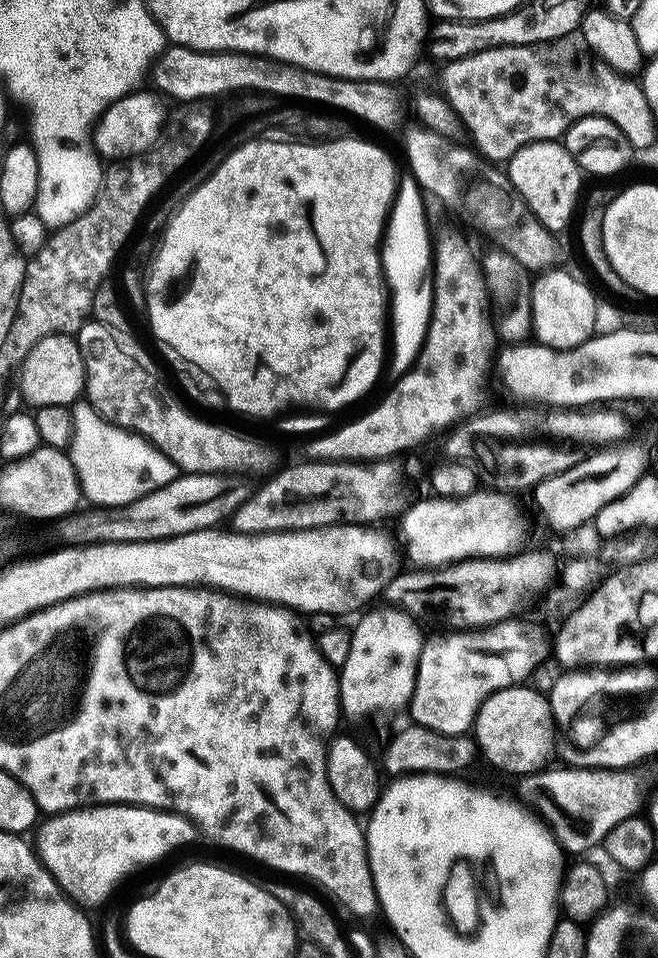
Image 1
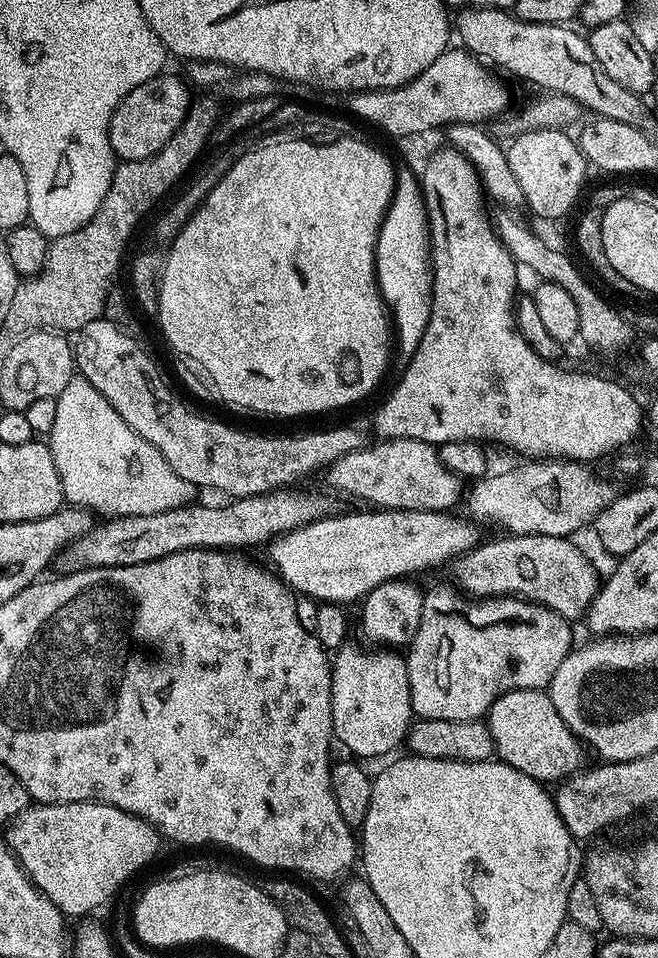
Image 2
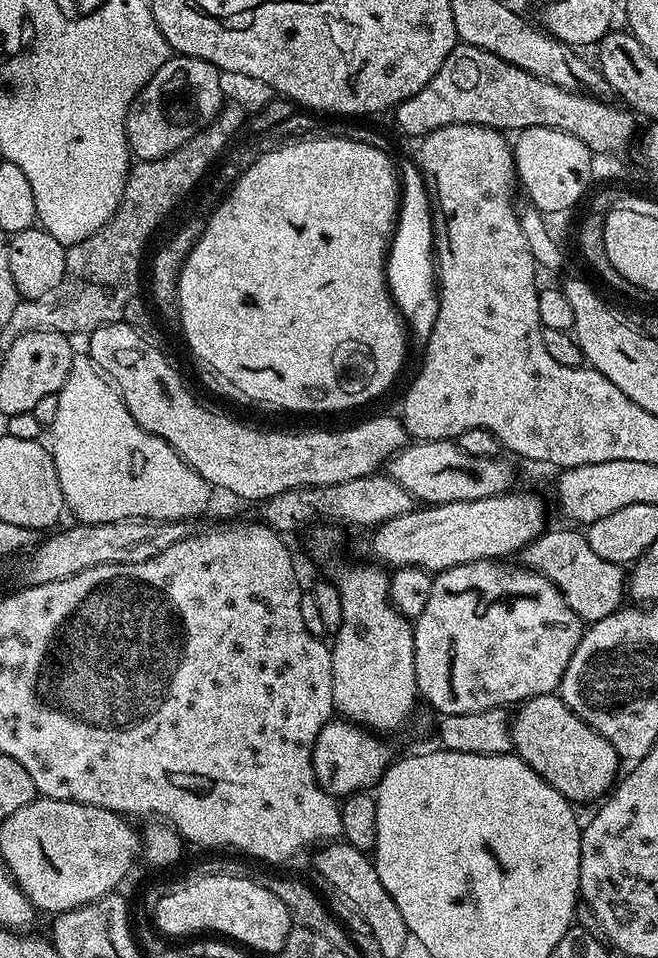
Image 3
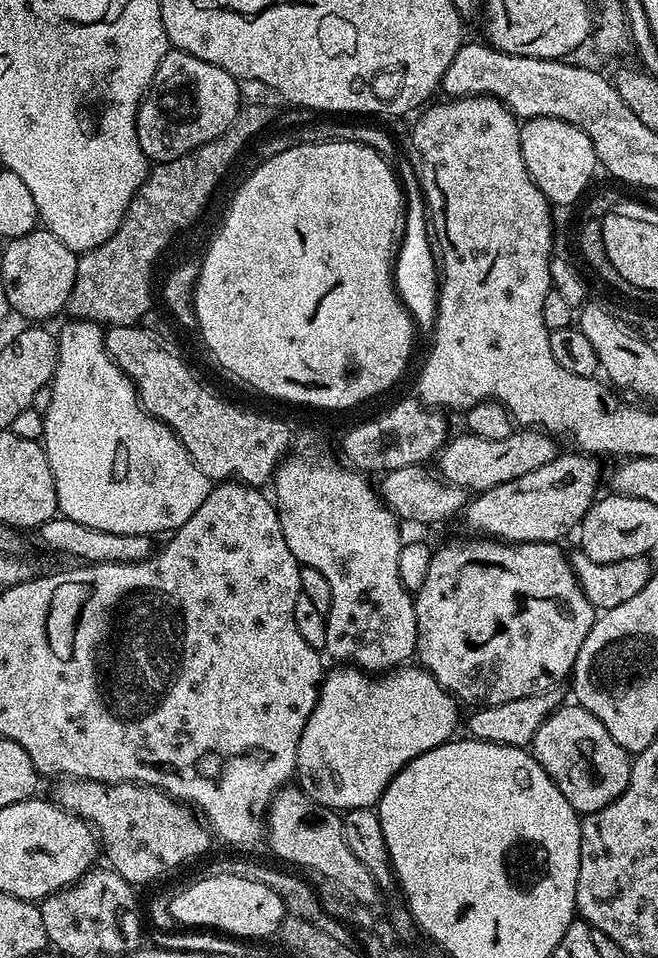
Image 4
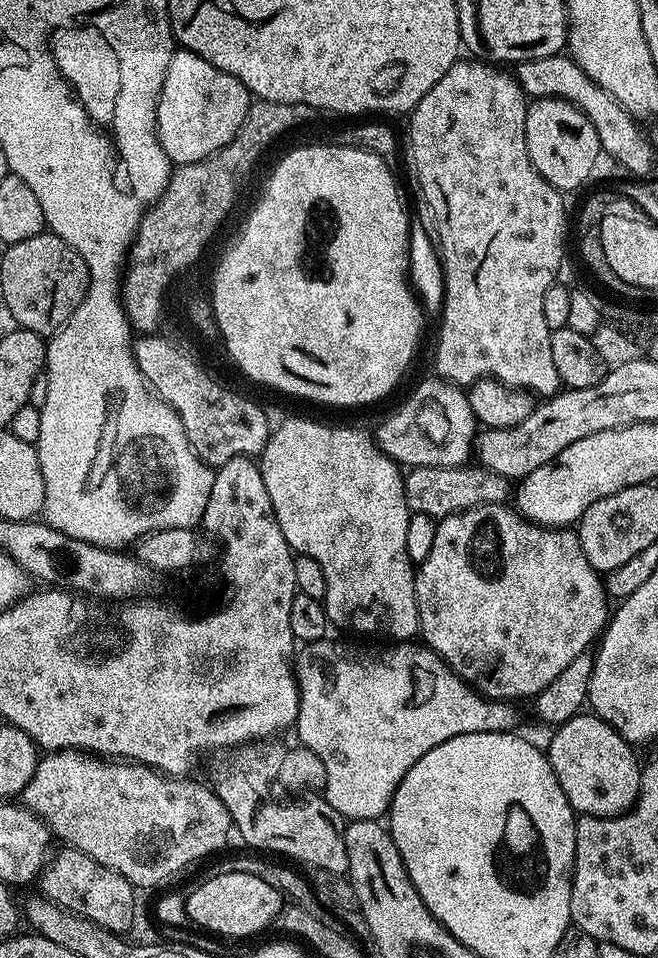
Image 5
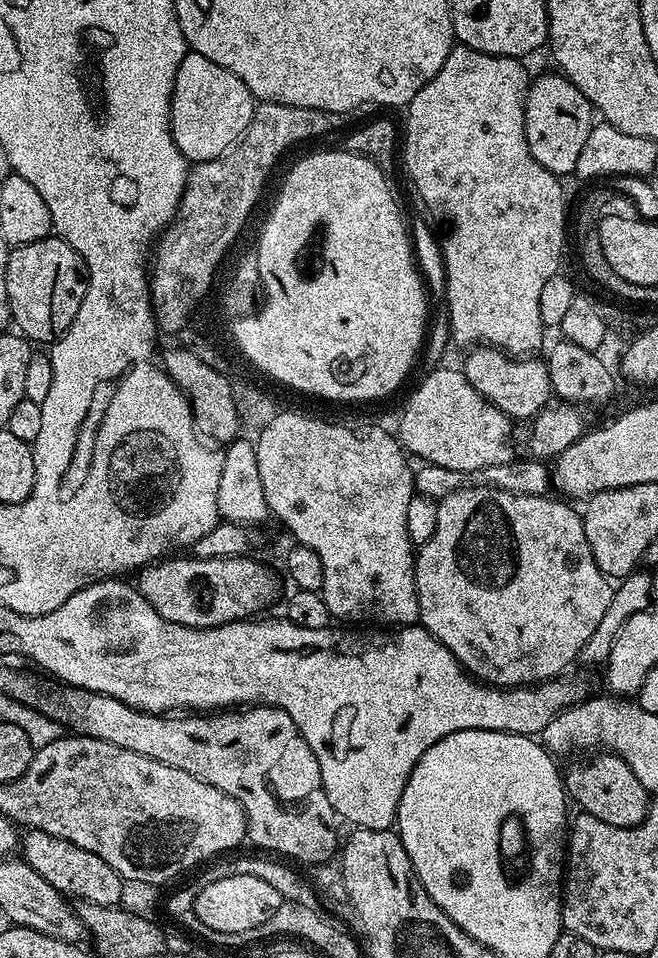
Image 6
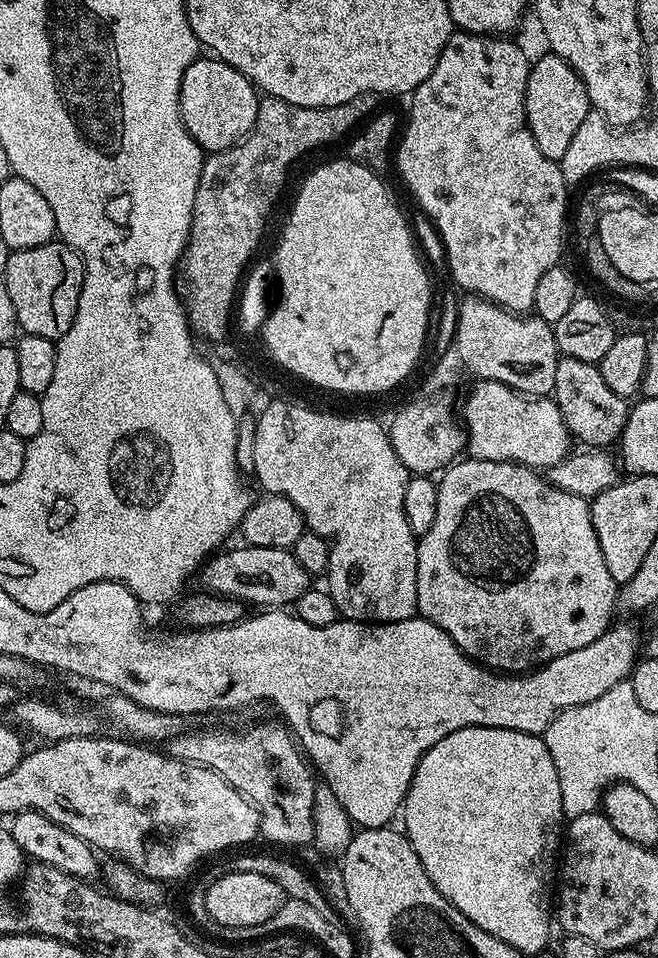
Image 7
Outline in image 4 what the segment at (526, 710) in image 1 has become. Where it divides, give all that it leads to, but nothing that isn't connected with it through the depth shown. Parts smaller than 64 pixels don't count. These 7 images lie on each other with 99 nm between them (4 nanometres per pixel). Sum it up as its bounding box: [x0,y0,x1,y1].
[530,702,633,814]

